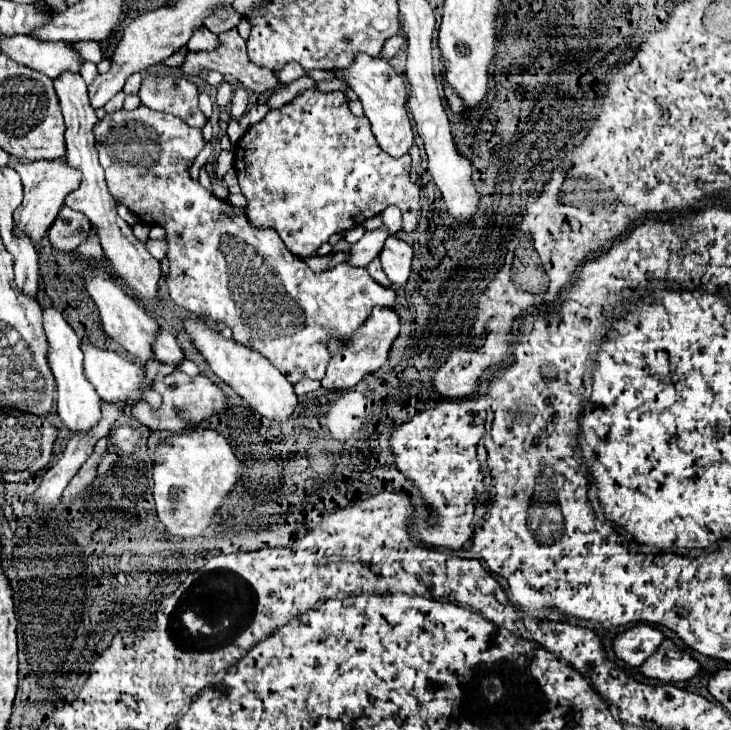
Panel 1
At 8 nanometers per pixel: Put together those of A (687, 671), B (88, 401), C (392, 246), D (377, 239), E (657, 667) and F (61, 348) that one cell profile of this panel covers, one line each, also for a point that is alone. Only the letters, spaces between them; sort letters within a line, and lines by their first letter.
A E
B F
C
D

